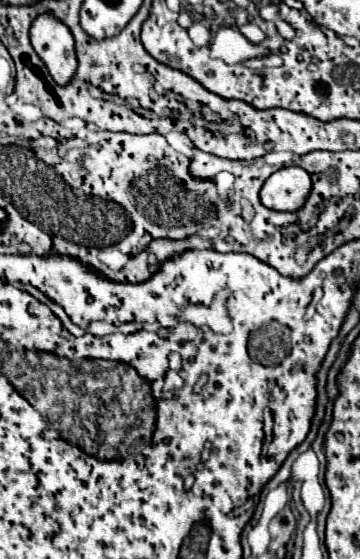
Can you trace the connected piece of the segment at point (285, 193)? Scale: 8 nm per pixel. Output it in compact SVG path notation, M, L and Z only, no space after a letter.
M297 165L275 171L261 189L261 201L269 209L297 211L311 191L309 173Z

